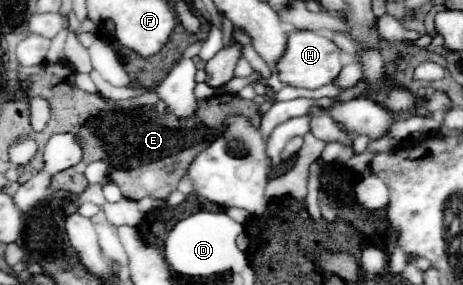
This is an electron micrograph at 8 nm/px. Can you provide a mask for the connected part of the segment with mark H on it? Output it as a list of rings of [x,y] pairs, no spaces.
[[[299,30],[289,36],[287,52],[283,54],[283,58],[277,64],[277,72],[279,72],[279,78],[283,84],[295,86],[295,88],[309,88],[309,90],[321,88],[325,84],[335,84],[341,68],[343,68],[341,48],[325,34],[317,34],[317,32],[309,32],[309,30]]]

